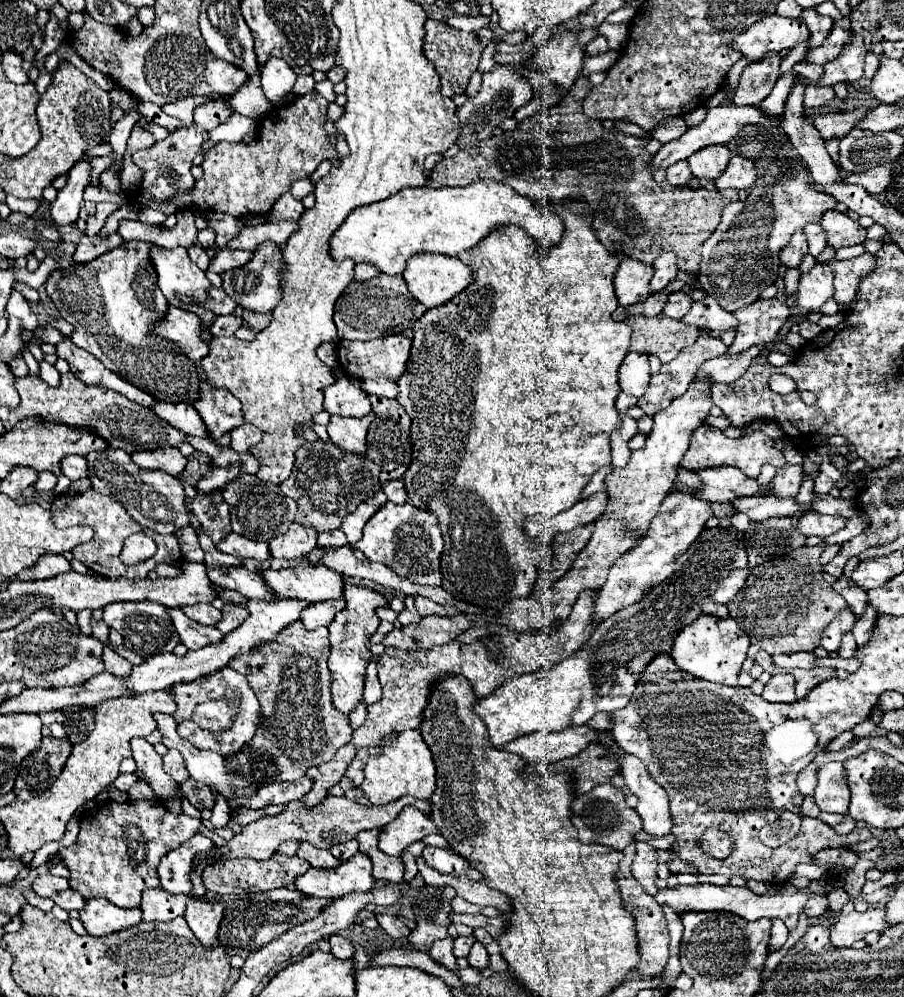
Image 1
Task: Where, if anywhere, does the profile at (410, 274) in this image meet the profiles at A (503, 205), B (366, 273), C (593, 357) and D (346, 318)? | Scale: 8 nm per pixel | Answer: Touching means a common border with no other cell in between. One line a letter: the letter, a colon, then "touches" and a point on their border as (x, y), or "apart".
A: touches (426, 252)
B: apart
C: touches (467, 266)
D: touches (411, 293)

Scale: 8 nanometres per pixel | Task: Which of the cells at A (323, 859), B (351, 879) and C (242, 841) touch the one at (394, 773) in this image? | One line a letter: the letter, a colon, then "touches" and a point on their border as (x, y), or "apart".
A: apart
B: apart
C: touches (399, 798)

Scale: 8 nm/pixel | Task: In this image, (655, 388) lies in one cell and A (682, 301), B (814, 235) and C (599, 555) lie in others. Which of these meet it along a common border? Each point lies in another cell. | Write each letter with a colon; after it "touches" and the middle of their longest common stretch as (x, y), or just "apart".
A: apart
B: apart
C: touches (675, 398)

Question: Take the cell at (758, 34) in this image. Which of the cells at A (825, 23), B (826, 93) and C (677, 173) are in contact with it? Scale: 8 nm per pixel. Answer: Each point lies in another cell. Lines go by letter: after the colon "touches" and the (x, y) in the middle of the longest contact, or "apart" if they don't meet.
A: touches (807, 27)
B: apart
C: apart

